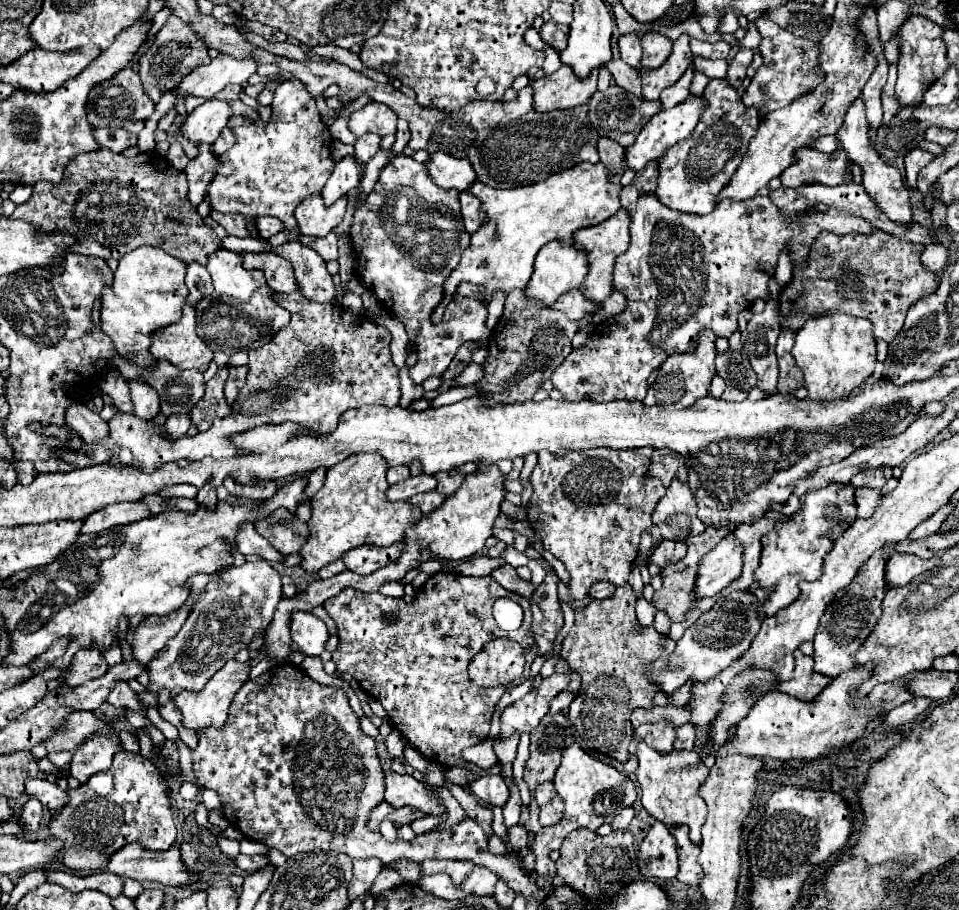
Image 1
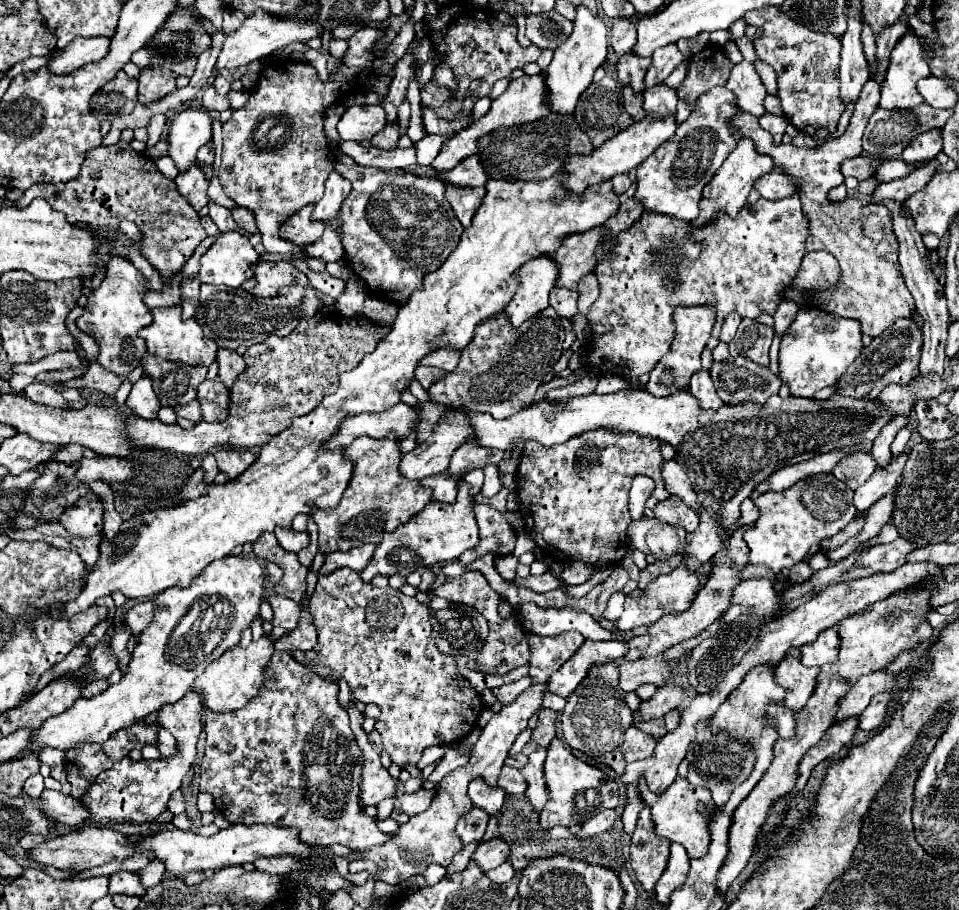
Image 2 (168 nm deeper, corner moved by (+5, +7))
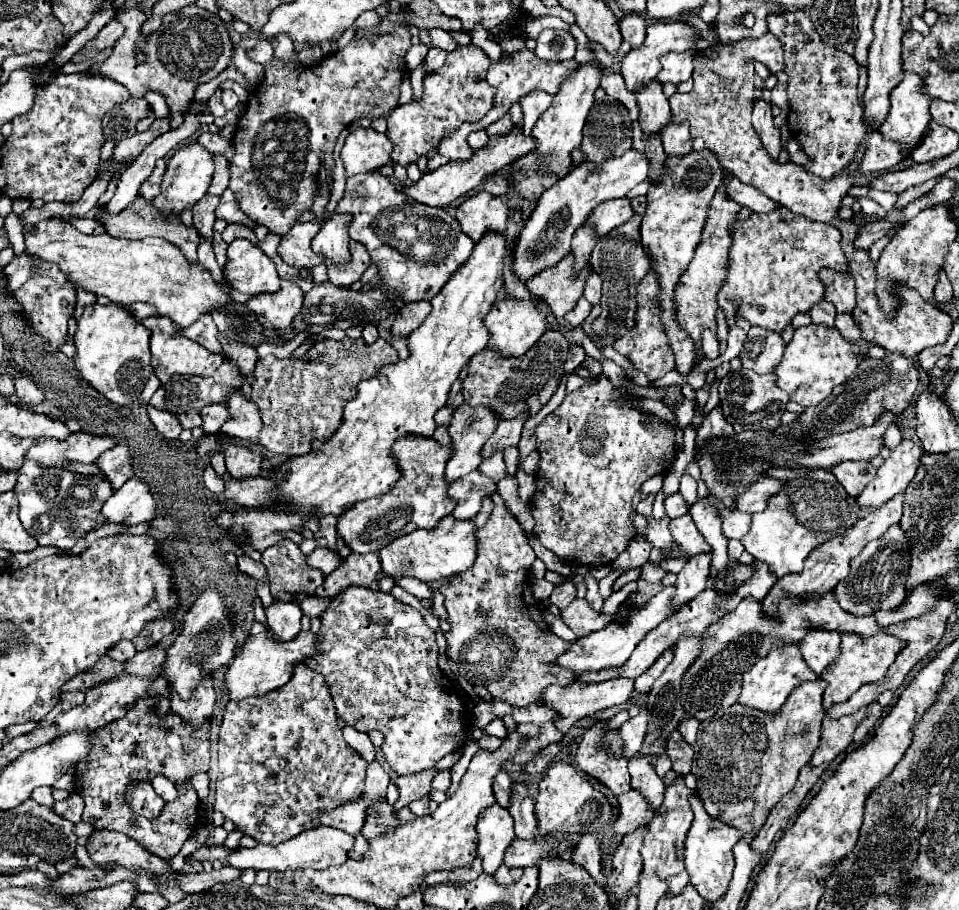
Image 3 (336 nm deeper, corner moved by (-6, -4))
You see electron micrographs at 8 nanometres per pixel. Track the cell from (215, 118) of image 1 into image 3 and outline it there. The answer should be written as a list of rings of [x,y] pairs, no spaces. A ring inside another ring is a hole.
[[[189,141],[185,145],[181,145],[173,157],[167,161],[167,171],[161,183],[161,195],[157,195],[153,199],[153,205],[163,211],[163,213],[171,213],[171,211],[181,211],[185,207],[191,207],[193,203],[197,203],[199,199],[203,199],[203,195],[207,193],[209,185],[211,185],[211,177],[215,171],[215,163],[213,163],[213,153],[203,147],[197,141]]]

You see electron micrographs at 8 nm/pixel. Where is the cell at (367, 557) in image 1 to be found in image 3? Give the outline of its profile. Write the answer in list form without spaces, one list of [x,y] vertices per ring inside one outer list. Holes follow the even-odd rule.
[[[351,553],[349,557],[343,559],[343,563],[331,575],[325,577],[323,585],[317,587],[315,595],[333,597],[335,593],[339,593],[351,585],[373,587],[379,571],[381,571],[381,561],[379,561],[377,553],[367,553],[367,555]]]

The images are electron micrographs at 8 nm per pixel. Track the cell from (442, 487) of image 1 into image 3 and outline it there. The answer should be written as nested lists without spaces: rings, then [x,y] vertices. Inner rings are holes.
[[[511,419],[511,423],[499,423],[495,433],[489,437],[489,441],[483,447],[483,459],[489,459],[495,451],[505,451],[507,447],[517,447],[521,441],[521,429],[523,419]]]

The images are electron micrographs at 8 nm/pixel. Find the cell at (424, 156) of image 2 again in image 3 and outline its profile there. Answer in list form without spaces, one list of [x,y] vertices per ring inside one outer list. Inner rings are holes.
[[[481,129],[481,131],[475,131],[475,133],[471,133],[467,141],[469,141],[469,147],[471,147],[471,149],[481,149],[483,145],[487,145],[487,141],[489,141],[489,135],[487,135],[487,131],[485,131],[485,129]]]

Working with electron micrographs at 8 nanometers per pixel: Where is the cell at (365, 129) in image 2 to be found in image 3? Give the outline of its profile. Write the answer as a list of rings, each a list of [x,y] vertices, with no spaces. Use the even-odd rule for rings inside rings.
[[[359,127],[351,131],[341,149],[341,159],[345,163],[347,177],[357,173],[373,171],[389,161],[393,143],[387,133],[379,133],[373,127]]]

